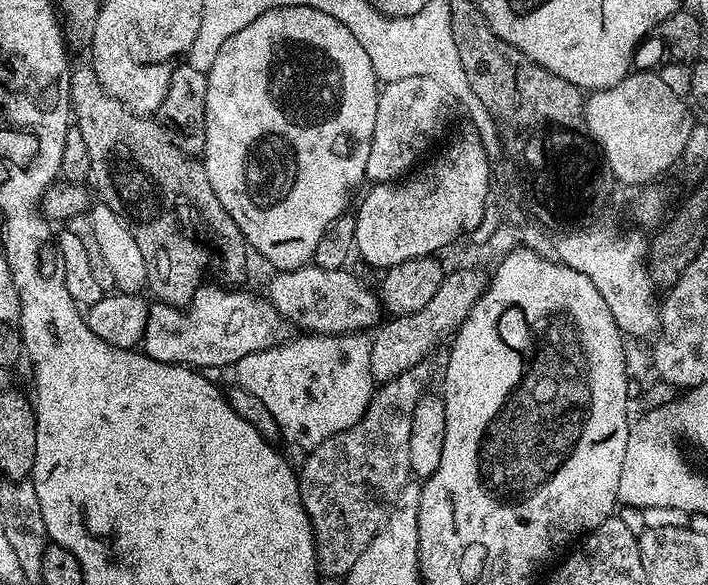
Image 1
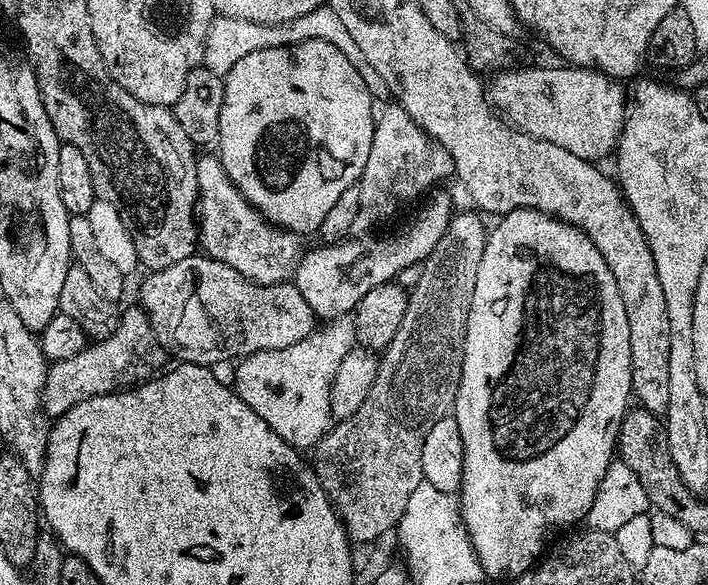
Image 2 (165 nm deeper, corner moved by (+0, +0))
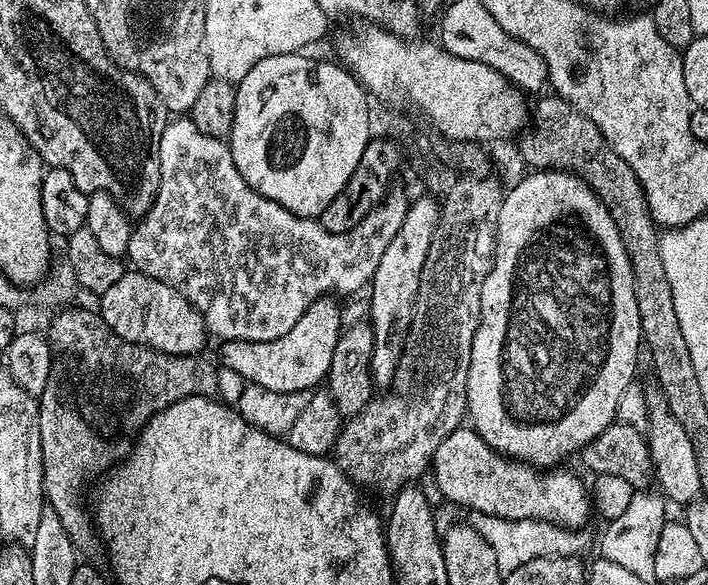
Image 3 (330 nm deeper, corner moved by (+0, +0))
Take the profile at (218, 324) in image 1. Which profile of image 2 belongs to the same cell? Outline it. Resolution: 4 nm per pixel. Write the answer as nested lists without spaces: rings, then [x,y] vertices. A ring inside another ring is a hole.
[[[139,306],[128,309],[125,307],[114,334],[110,334],[105,340],[92,342],[89,348],[88,345],[81,347],[74,358],[49,363],[42,397],[44,414],[55,418],[90,396],[151,380],[165,367],[164,356],[166,357],[166,349],[156,335],[147,312]]]

